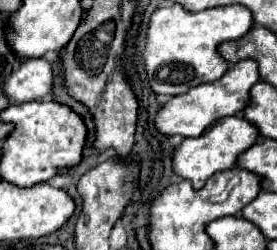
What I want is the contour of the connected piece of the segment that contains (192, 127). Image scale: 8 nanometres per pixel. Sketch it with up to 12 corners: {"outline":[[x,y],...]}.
{"outline":[[255,60],[169,98],[155,118],[167,136],[197,138],[241,114],[259,82]]}

